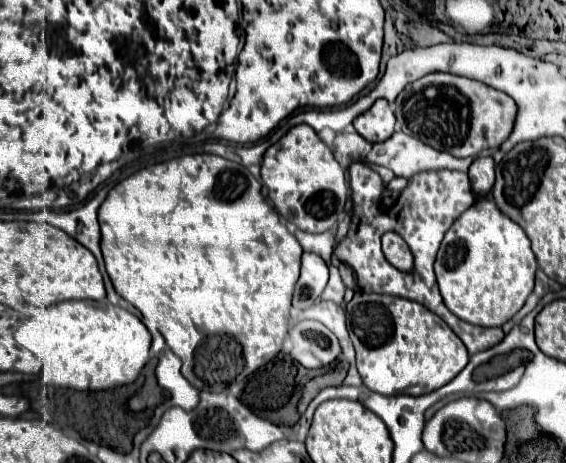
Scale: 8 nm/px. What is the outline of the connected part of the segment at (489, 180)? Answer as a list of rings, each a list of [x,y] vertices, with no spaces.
[[[480,155],[470,165],[472,189],[478,195],[486,195],[494,185],[494,159],[490,155]]]

